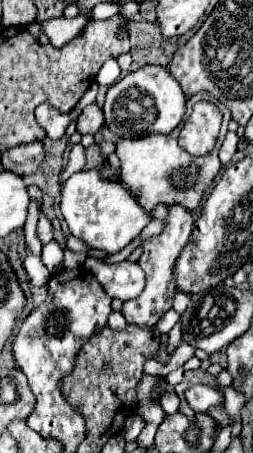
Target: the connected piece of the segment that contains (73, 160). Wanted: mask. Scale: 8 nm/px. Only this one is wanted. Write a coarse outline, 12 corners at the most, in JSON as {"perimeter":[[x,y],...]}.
{"perimeter":[[72,146],[68,162],[62,170],[62,182],[86,166],[84,148]]}

